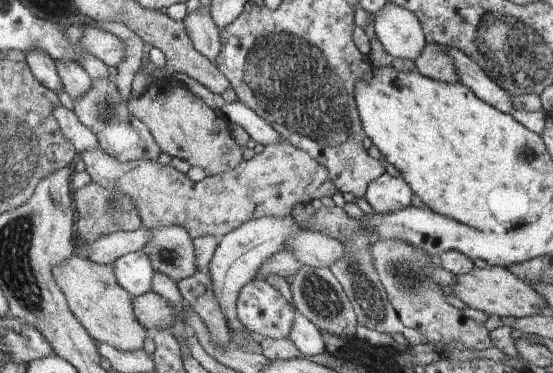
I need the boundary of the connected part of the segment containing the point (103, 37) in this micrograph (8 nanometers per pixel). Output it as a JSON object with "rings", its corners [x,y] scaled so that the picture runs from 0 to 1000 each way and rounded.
{"rings":[[[146,67],[150,94],[141,115],[161,145],[183,158],[193,177],[212,180],[226,150],[228,121],[203,86],[177,72]]]}

